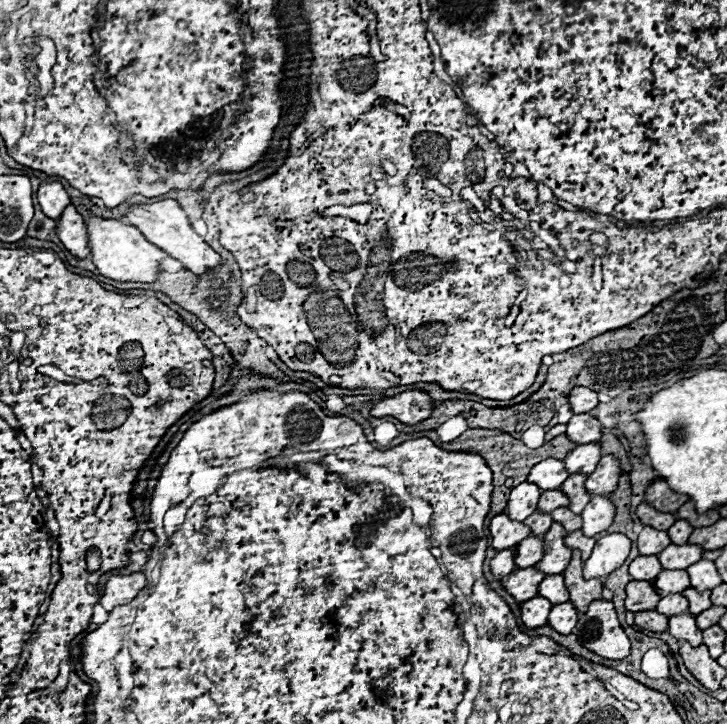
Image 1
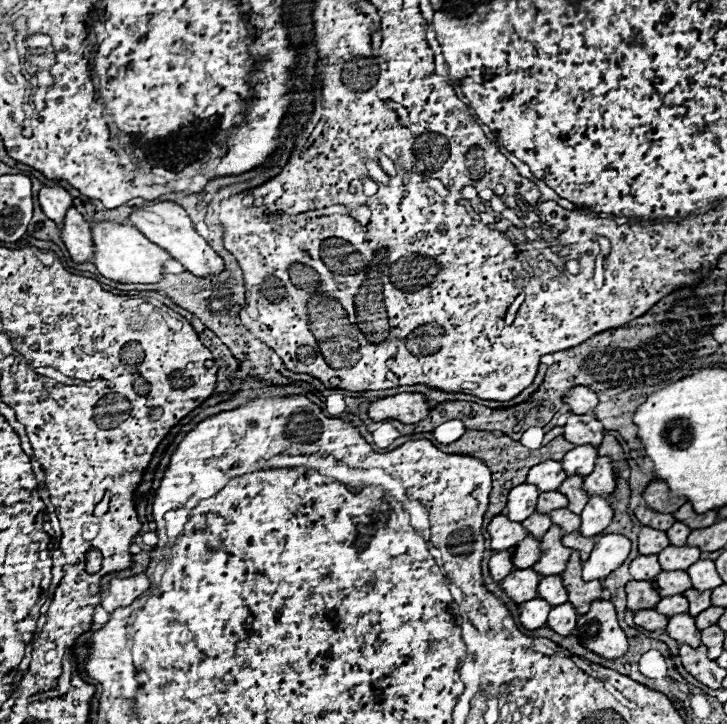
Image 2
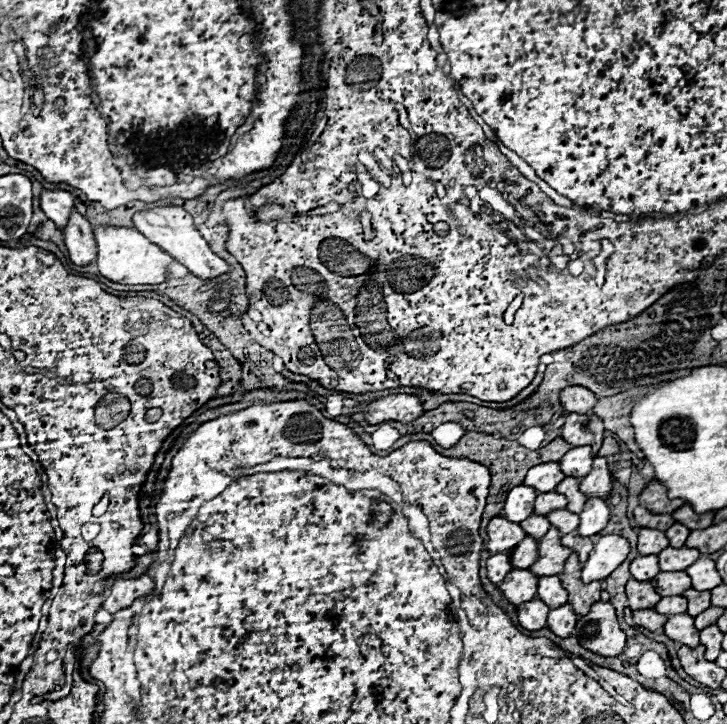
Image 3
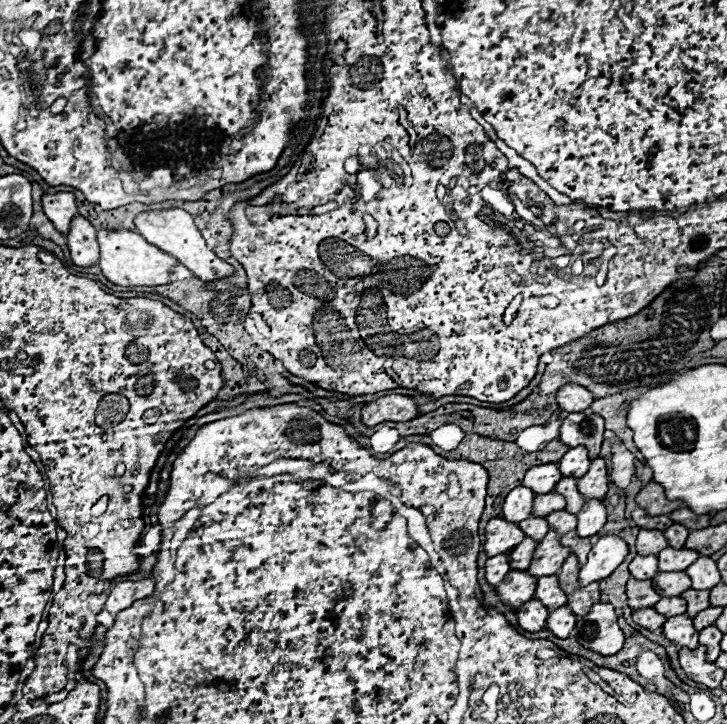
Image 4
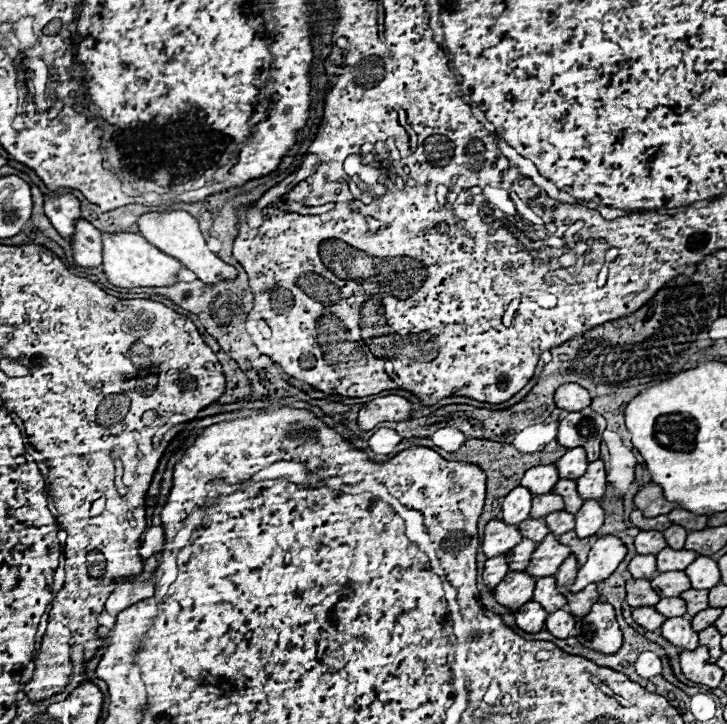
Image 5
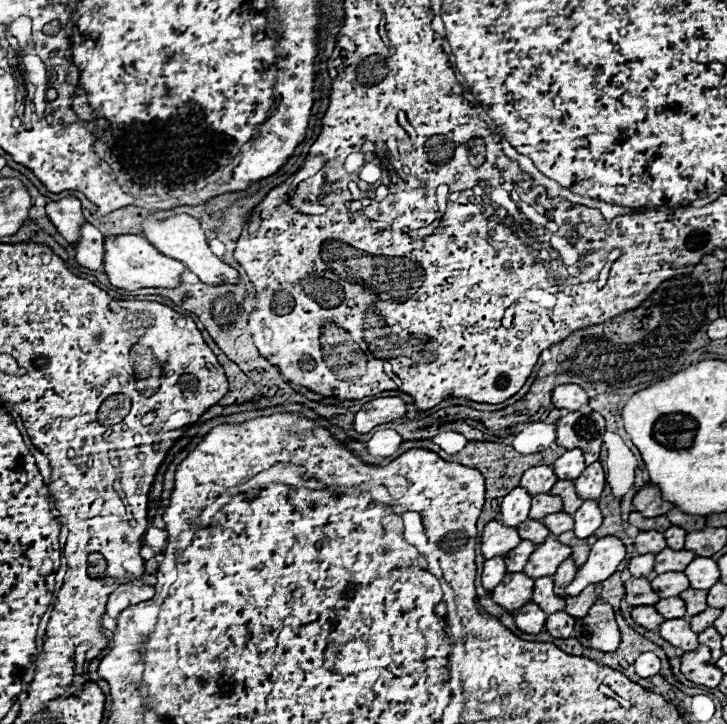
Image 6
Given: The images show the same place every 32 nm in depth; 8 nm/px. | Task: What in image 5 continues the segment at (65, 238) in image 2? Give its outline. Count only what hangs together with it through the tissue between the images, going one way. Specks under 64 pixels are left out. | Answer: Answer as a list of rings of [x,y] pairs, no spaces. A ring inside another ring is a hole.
[[[80,218],[74,226],[74,234],[70,238],[72,256],[78,266],[84,268],[98,268],[102,262],[102,246],[100,246],[100,232]]]

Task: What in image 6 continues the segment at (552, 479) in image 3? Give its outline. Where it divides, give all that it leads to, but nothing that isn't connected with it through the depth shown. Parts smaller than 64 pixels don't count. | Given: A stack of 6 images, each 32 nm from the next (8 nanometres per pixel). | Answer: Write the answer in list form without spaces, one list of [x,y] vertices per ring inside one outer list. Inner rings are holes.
[[[534,466],[524,472],[520,486],[524,486],[532,496],[536,496],[536,494],[550,492],[550,488],[556,484],[556,480],[558,478],[556,478],[552,466]]]

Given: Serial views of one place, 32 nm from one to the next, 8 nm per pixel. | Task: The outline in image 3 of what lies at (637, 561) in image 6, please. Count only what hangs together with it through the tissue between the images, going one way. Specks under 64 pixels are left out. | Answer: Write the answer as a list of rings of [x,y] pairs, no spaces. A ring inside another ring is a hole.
[[[638,556],[630,564],[630,574],[636,580],[652,580],[660,572],[656,556]]]

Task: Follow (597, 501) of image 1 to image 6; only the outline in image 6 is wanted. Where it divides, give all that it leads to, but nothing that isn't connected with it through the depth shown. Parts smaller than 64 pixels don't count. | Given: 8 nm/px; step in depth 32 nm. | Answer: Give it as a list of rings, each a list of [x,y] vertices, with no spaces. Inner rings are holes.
[[[586,500],[574,514],[574,534],[576,538],[588,538],[602,526],[602,512],[596,500]]]

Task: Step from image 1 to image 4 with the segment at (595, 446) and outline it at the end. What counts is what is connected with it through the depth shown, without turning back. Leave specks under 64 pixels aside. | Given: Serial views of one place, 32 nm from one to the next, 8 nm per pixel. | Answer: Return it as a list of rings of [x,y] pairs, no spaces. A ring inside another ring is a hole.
[[[576,446],[576,448],[570,448],[562,456],[562,460],[558,460],[558,466],[560,466],[562,476],[566,476],[566,478],[582,478],[588,472],[590,462],[592,460],[588,458],[588,450],[584,446]]]

